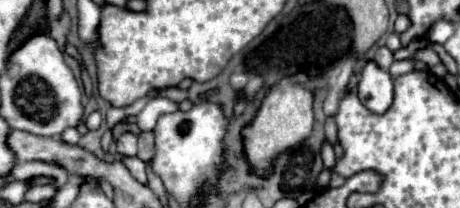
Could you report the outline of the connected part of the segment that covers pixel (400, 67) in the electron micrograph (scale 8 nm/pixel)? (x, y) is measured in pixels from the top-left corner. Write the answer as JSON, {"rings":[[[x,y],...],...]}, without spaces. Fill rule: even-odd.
{"rings":[[[408,58],[408,60],[400,60],[400,62],[394,62],[392,66],[390,66],[390,74],[394,76],[394,78],[398,78],[398,76],[402,76],[402,74],[408,74],[408,72],[412,72],[414,70],[414,62]]]}

